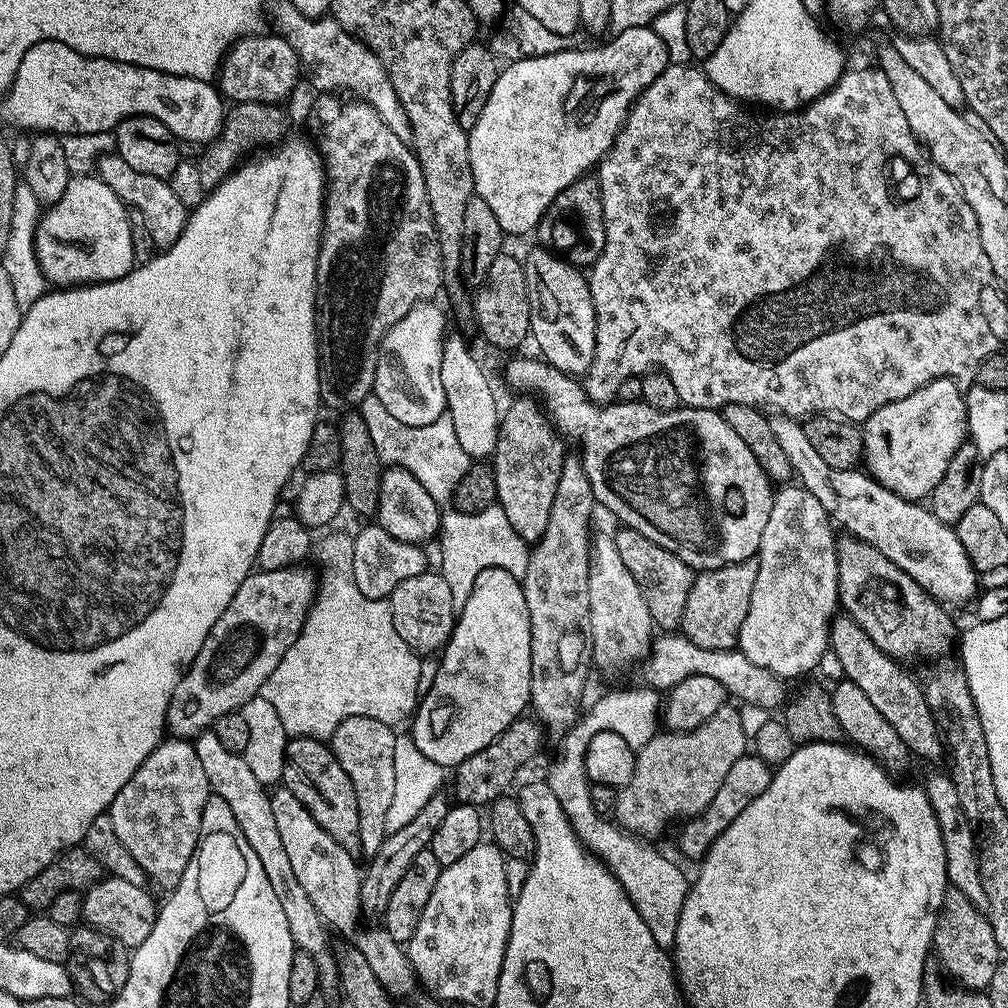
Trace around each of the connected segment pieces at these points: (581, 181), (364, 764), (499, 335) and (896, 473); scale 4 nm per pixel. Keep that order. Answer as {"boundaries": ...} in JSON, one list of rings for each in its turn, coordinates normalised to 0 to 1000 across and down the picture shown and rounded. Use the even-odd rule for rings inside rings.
{"boundaries":[[[[580,173],[565,181],[565,185],[562,185],[562,188],[558,188],[558,192],[554,192],[554,196],[550,196],[550,200],[544,205],[544,214],[546,217],[536,219],[535,241],[555,252],[568,264],[590,262],[601,240],[594,178],[590,174]]],[[[343,712],[331,724],[327,741],[331,752],[335,752],[339,764],[347,771],[351,779],[351,788],[355,792],[355,831],[357,845],[362,850],[370,849],[385,829],[383,807],[387,805],[387,795],[391,792],[391,736],[394,727],[383,716],[372,712]]],[[[497,252],[482,271],[482,276],[471,287],[469,299],[470,319],[476,323],[476,329],[484,341],[492,345],[512,345],[528,328],[526,308],[528,294],[524,290],[524,273],[515,257],[504,252]]],[[[944,376],[925,377],[901,394],[877,401],[863,416],[856,418],[855,428],[855,460],[861,471],[897,496],[916,497],[924,493],[942,454],[946,454],[960,433],[957,390]]]]}

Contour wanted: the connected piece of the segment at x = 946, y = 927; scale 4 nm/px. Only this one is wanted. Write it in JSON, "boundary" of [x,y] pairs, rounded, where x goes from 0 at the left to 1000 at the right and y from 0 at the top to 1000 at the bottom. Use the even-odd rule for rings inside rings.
{"boundary":[[[941,880],[939,887],[937,888],[929,912],[929,922],[925,928],[925,939],[928,951],[929,948],[933,951],[932,959],[957,982],[980,981],[982,970],[986,970],[986,962],[994,951],[992,939],[986,931],[986,923],[979,908],[968,901],[966,895],[958,891],[958,887],[954,887],[946,880]]]}

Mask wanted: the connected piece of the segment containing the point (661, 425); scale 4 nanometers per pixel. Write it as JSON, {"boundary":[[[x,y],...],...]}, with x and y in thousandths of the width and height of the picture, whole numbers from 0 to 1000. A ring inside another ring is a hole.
{"boundary":[[[528,353],[510,354],[500,365],[500,377],[506,384],[513,385],[516,388],[513,390],[527,391],[529,394],[534,395],[535,400],[546,414],[548,420],[551,421],[552,428],[556,430],[557,434],[563,435],[564,438],[566,438],[565,436],[575,437],[573,454],[579,460],[581,474],[585,474],[587,495],[594,503],[596,500],[601,507],[611,508],[616,521],[641,530],[641,534],[645,534],[645,538],[653,538],[653,542],[657,542],[661,546],[665,546],[665,550],[677,554],[677,558],[681,558],[688,565],[715,563],[720,560],[743,556],[751,551],[754,535],[756,534],[756,526],[760,524],[760,514],[764,514],[768,480],[756,466],[756,462],[752,462],[752,454],[748,454],[748,450],[744,450],[744,442],[740,442],[740,438],[736,438],[736,435],[732,435],[732,431],[728,431],[728,427],[724,427],[724,423],[720,423],[718,414],[713,408],[705,405],[685,405],[682,403],[651,406],[640,399],[589,401],[587,396],[580,391],[579,382],[574,376],[561,371],[558,367],[554,367],[543,356],[531,357]]]}

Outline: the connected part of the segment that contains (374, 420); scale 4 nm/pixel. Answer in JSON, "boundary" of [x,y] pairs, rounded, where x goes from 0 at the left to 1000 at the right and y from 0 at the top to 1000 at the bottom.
{"boundary":[[[371,391],[364,393],[355,402],[358,415],[363,419],[363,427],[367,427],[367,438],[371,438],[371,446],[375,446],[378,457],[390,464],[406,463],[405,447],[408,444],[437,444],[437,453],[434,456],[421,456],[415,465],[415,473],[424,489],[436,498],[443,498],[448,488],[448,482],[452,480],[453,473],[464,467],[466,456],[462,447],[458,446],[457,439],[453,436],[453,428],[444,411],[436,413],[427,423],[403,423],[403,419],[395,419],[383,403]]]}

